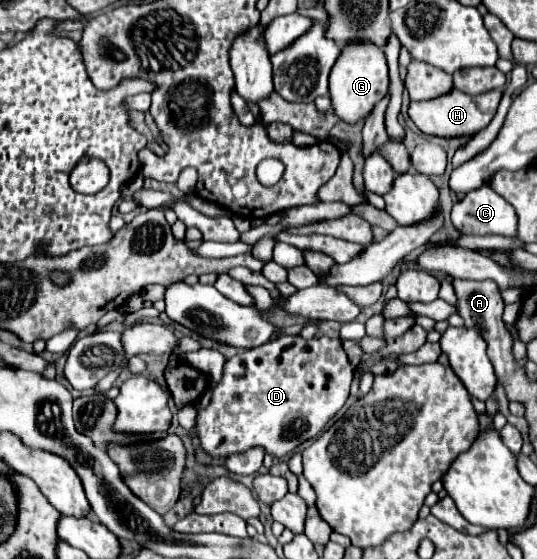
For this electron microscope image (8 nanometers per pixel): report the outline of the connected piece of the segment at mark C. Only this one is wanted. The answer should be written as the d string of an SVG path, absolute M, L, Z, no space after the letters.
M488 184L470 194L468 200L464 196L452 208L452 224L460 234L516 236L516 212L502 196Z

